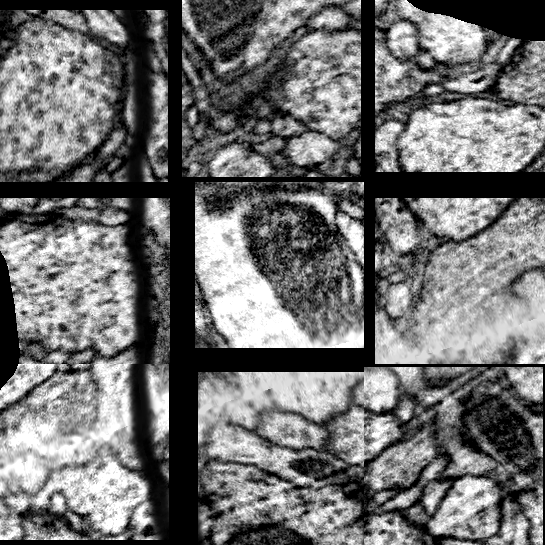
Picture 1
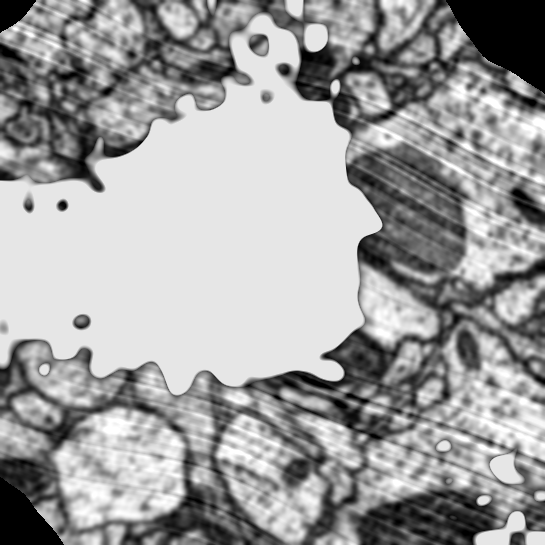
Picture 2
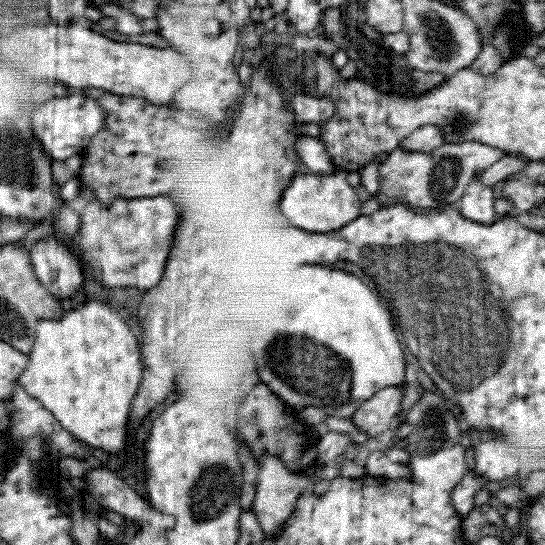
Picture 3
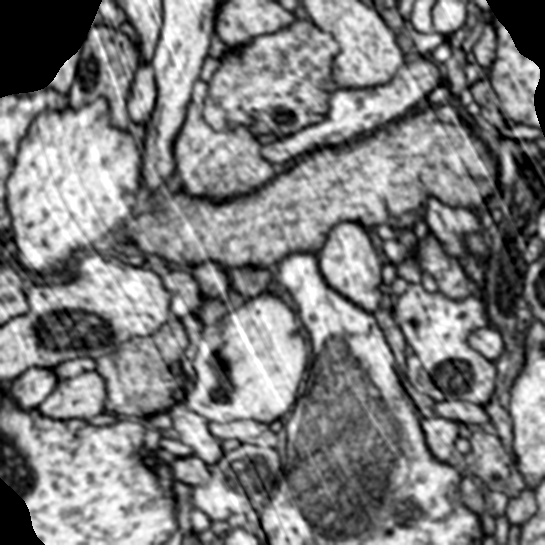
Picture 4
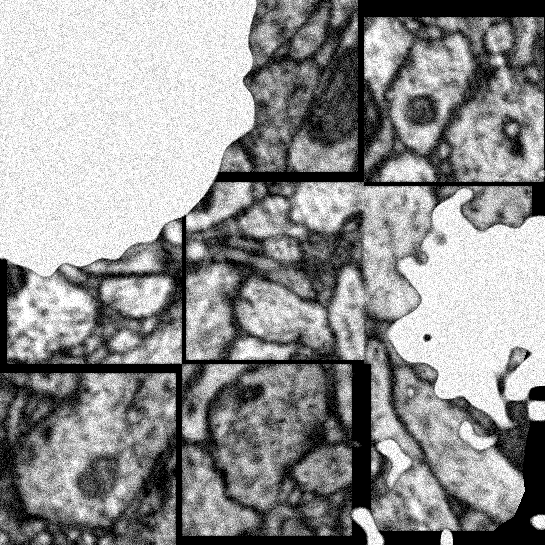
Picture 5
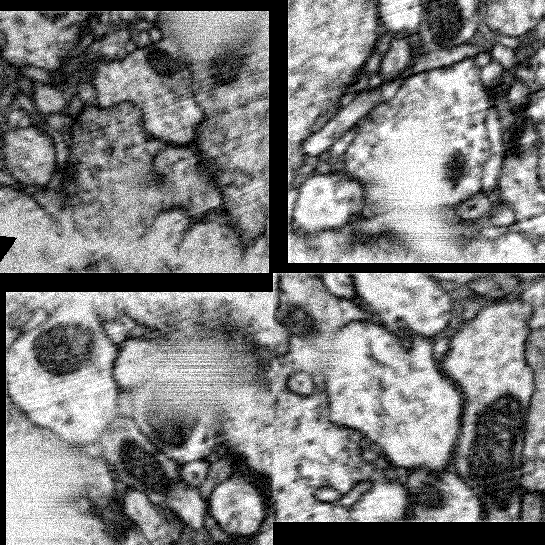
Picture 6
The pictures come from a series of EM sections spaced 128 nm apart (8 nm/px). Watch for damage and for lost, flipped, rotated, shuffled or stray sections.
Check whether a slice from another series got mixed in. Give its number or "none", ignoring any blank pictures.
none

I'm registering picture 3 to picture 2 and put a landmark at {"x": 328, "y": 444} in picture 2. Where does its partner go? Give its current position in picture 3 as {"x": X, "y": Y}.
{"x": 257, "y": 475}

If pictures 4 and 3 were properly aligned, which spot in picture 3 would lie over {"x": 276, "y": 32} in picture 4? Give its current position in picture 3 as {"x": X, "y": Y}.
{"x": 77, "y": 120}

